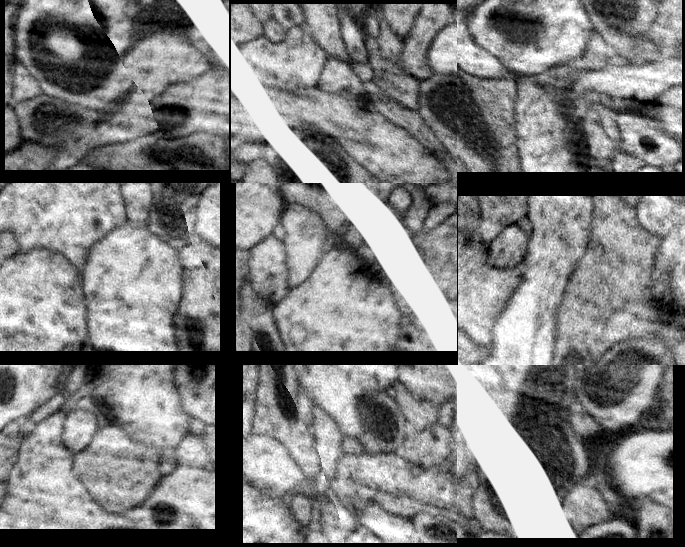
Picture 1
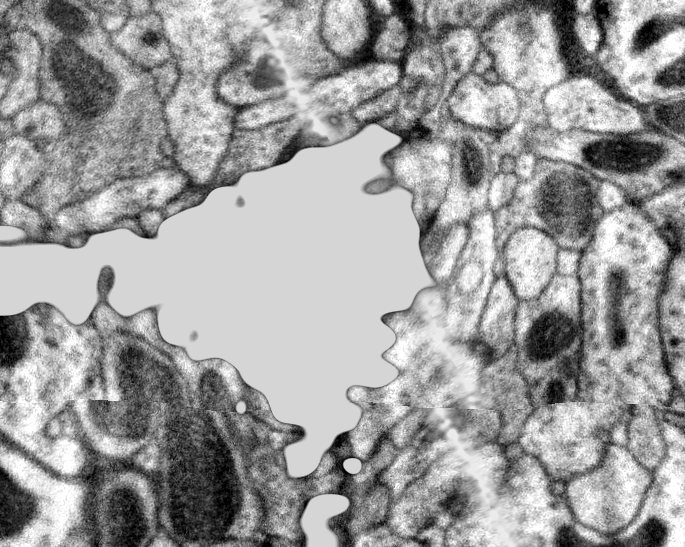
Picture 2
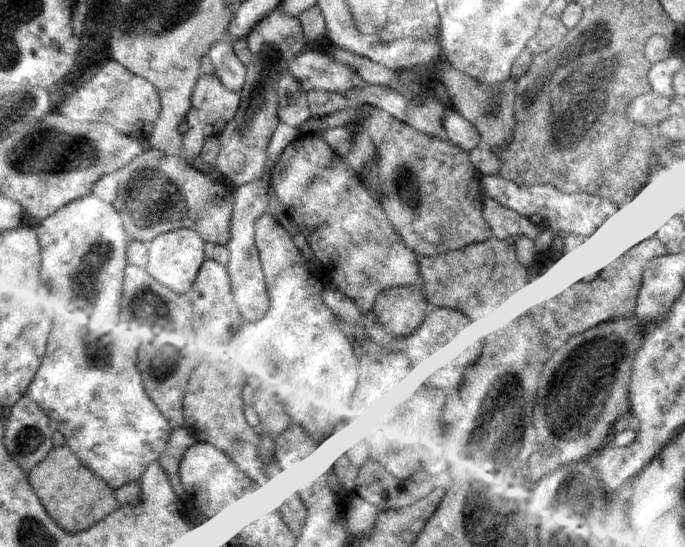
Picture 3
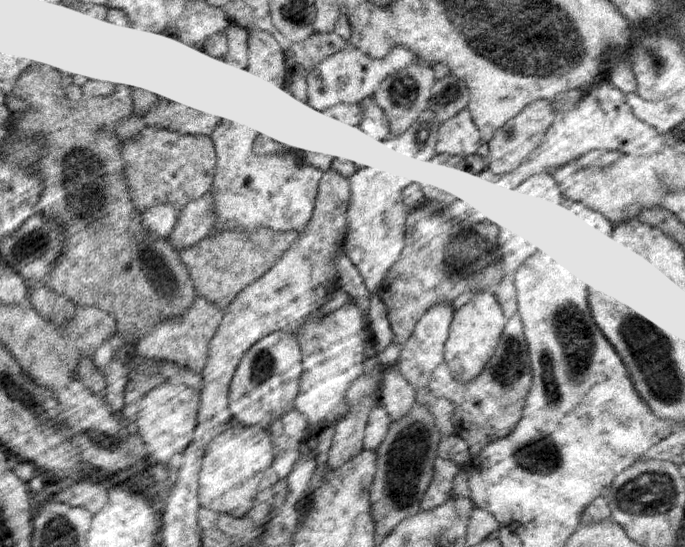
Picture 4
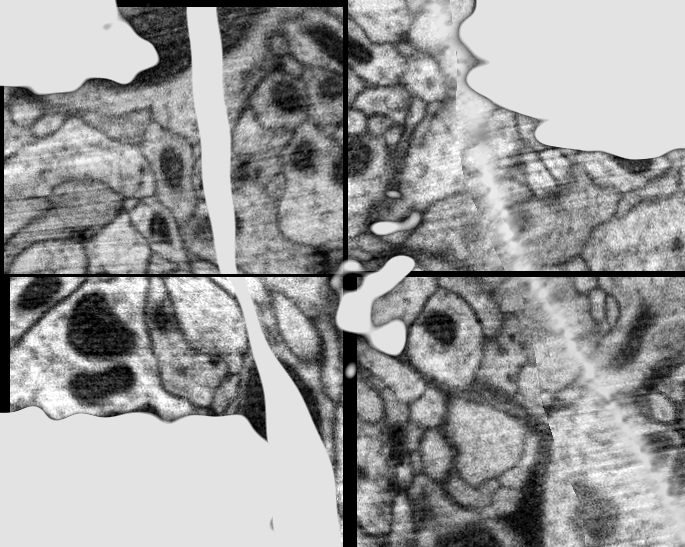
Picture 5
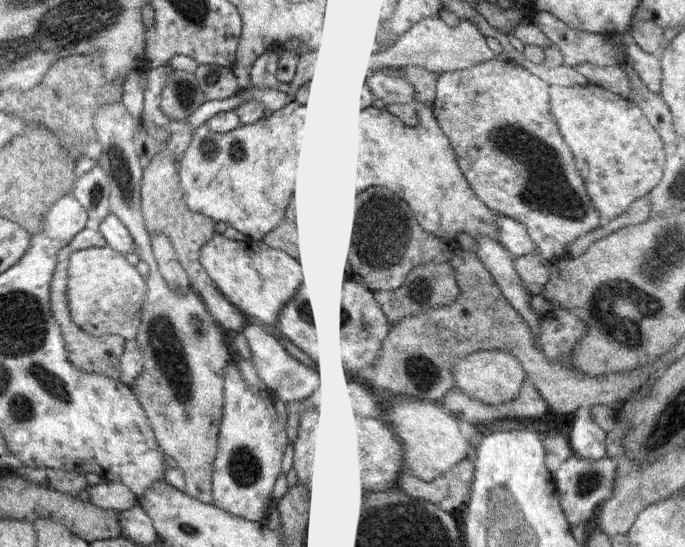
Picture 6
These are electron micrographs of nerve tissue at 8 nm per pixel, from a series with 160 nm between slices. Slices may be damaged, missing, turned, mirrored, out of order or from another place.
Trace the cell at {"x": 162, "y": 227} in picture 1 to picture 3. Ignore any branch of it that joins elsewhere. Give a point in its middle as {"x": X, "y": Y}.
{"x": 159, "y": 194}

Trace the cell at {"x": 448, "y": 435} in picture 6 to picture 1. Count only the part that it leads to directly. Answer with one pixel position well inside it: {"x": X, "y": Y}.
{"x": 425, "y": 344}

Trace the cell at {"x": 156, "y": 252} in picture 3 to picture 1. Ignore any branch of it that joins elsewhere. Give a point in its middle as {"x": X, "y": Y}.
{"x": 246, "y": 213}

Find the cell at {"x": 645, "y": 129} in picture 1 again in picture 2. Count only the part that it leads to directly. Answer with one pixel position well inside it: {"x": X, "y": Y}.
{"x": 121, "y": 199}

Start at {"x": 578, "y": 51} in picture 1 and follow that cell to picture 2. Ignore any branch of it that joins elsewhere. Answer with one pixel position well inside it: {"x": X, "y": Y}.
{"x": 266, "y": 74}

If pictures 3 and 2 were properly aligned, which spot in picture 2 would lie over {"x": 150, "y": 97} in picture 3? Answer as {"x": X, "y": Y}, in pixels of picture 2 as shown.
{"x": 546, "y": 109}

